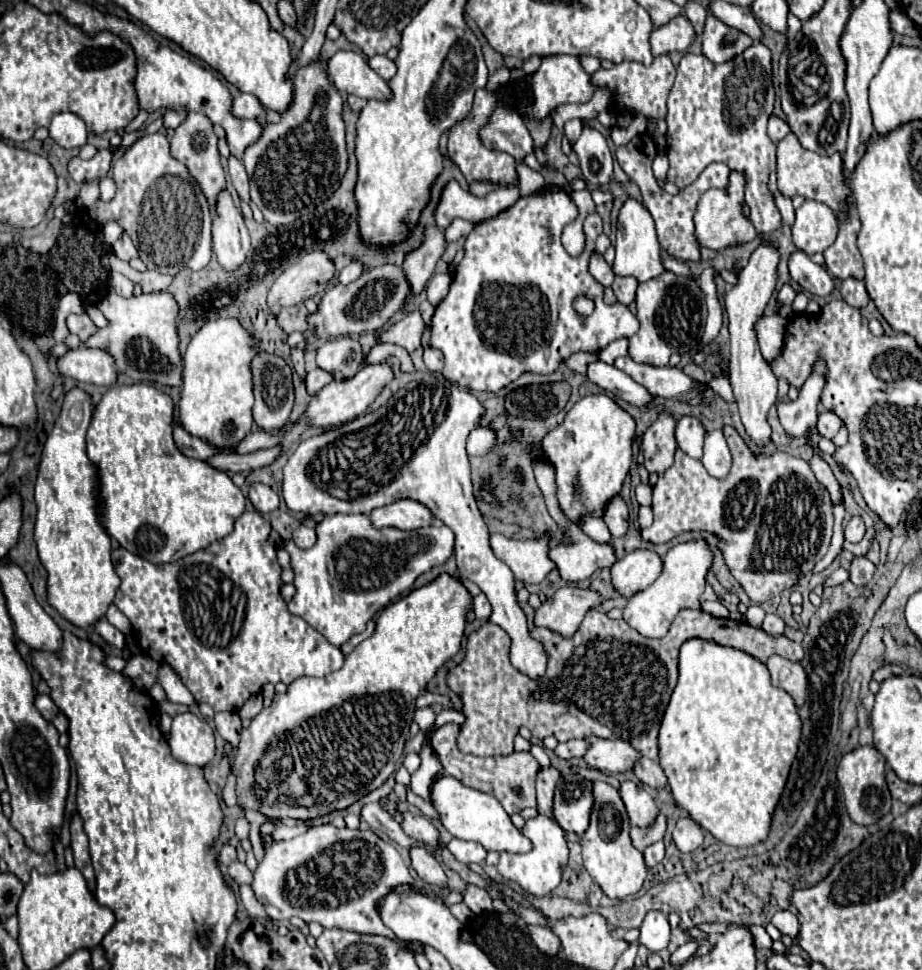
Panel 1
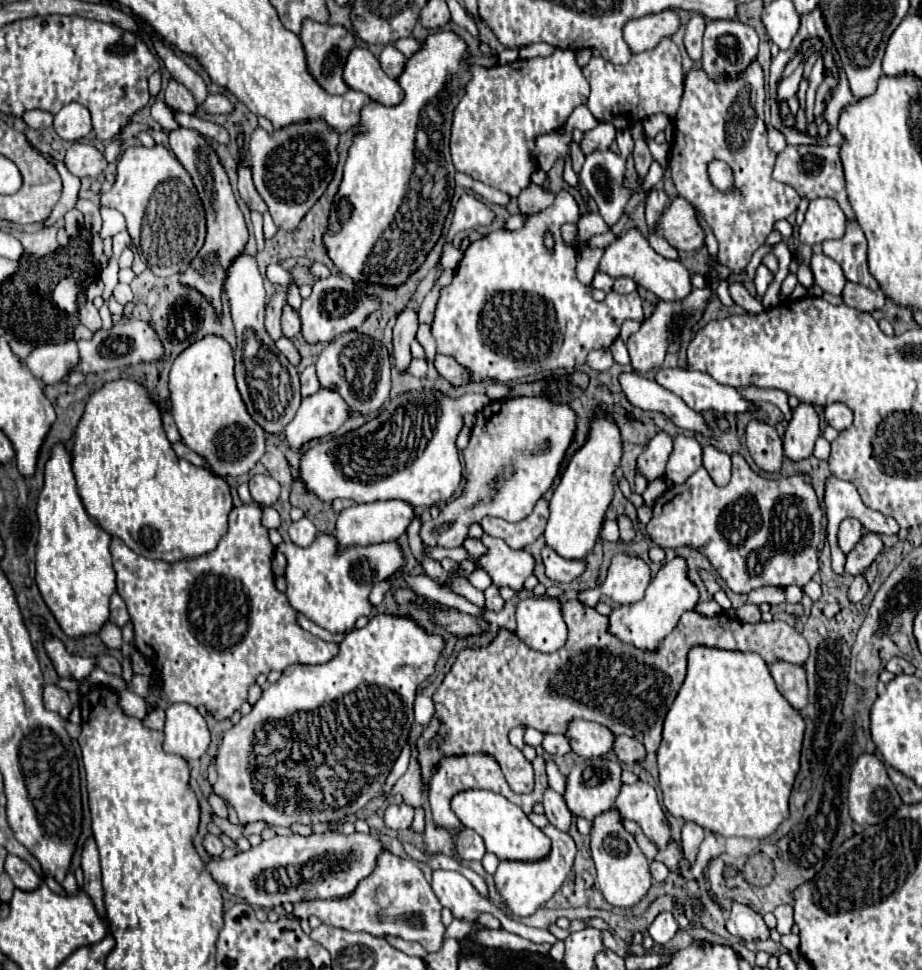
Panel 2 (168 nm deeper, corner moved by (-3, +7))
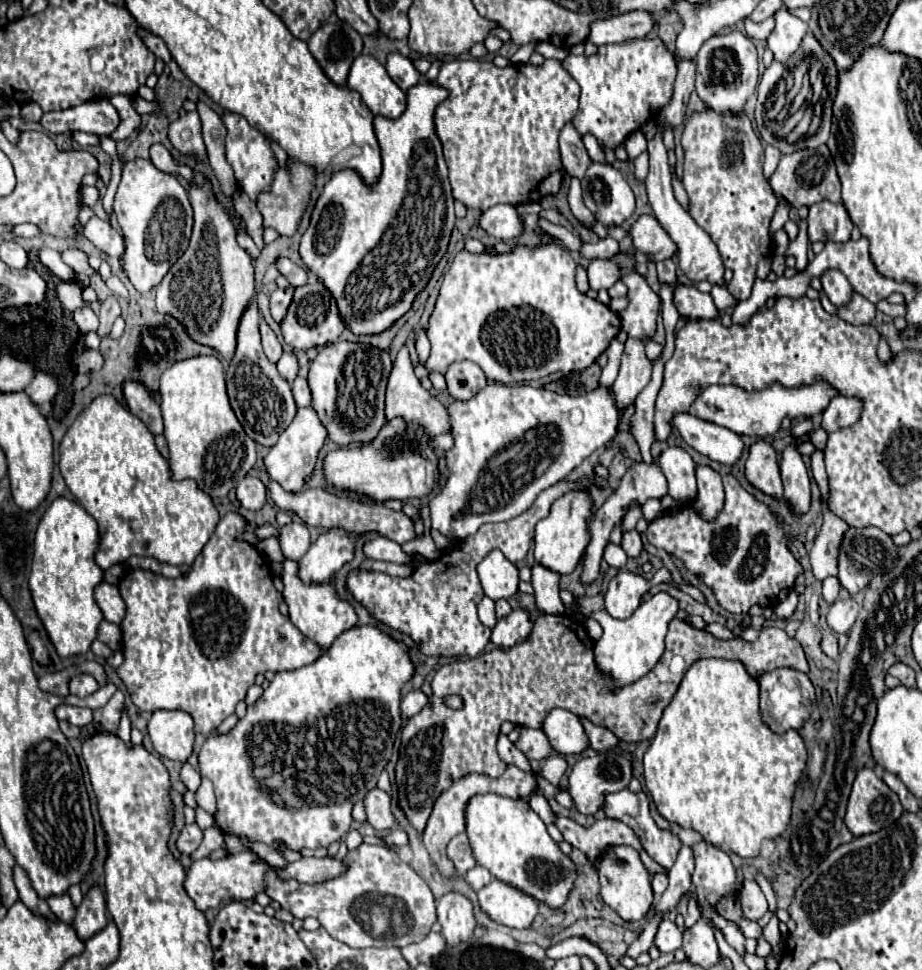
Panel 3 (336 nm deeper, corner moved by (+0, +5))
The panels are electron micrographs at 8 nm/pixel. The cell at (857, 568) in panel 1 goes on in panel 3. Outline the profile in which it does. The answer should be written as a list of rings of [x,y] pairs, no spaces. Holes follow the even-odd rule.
[[[853,599],[847,601],[835,601],[827,611],[827,623],[835,633],[847,633],[855,625],[859,613],[859,605]]]

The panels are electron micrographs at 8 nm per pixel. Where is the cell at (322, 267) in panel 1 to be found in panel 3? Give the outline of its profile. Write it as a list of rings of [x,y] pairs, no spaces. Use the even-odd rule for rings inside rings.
[[[261,319],[261,323],[259,323],[259,331],[261,331],[261,343],[263,343],[263,351],[265,351],[267,359],[269,359],[271,363],[277,363],[279,357],[281,357],[281,353],[283,353],[281,343],[277,341],[273,329],[271,329],[263,319]]]

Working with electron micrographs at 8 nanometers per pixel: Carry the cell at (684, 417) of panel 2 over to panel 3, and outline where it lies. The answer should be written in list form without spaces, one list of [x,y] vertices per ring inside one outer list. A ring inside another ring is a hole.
[[[689,413],[675,415],[673,425],[679,429],[687,445],[691,445],[695,451],[709,457],[711,461],[723,465],[735,465],[743,453],[745,445],[741,437],[729,431],[727,427],[697,419]]]

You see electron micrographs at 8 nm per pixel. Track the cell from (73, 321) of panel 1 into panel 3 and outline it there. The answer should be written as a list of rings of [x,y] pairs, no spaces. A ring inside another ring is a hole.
[[[89,305],[75,309],[73,319],[75,319],[81,333],[89,333],[89,331],[95,331],[99,327],[99,319],[97,319],[97,315],[93,313],[93,309]]]

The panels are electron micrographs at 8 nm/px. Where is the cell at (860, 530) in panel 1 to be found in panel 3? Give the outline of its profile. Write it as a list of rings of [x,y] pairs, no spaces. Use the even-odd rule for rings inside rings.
[[[821,499],[821,513],[823,513],[823,527],[819,535],[815,537],[815,543],[809,551],[809,561],[813,575],[823,581],[837,573],[837,555],[839,555],[839,543],[843,539],[843,533],[849,529],[845,521],[835,517],[827,503]]]

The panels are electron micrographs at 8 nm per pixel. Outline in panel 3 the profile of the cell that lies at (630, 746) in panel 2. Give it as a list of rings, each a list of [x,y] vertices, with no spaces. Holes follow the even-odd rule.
[[[581,717],[581,723],[583,723],[583,729],[587,733],[589,747],[593,747],[595,751],[607,751],[607,749],[611,749],[619,743],[619,739],[609,729],[605,729],[601,725],[595,725],[595,723],[591,723],[583,717]]]

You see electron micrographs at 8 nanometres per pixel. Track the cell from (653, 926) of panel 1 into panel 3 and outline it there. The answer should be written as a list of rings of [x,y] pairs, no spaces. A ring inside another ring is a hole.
[[[663,919],[659,925],[659,931],[655,935],[655,945],[661,953],[671,953],[675,949],[681,949],[681,931],[671,919]]]

